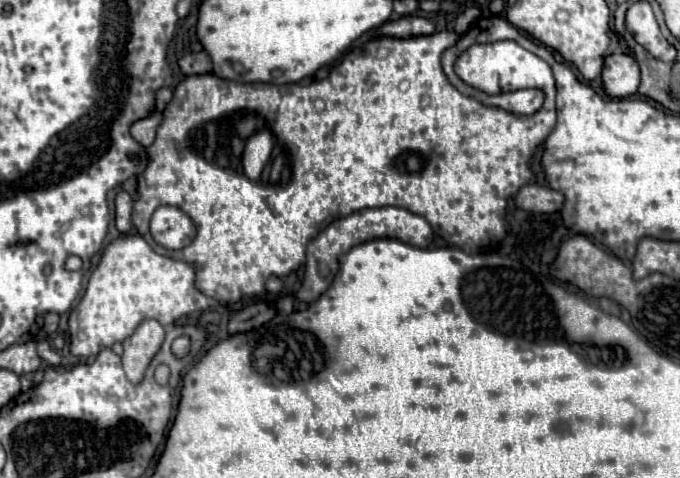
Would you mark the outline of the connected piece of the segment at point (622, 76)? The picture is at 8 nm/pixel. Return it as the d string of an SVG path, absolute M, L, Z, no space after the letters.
M613 53L605 57L601 79L609 97L631 97L639 87L639 65L625 53Z

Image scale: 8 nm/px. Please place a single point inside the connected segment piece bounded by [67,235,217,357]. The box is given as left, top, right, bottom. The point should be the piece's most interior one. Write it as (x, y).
(131, 282)

